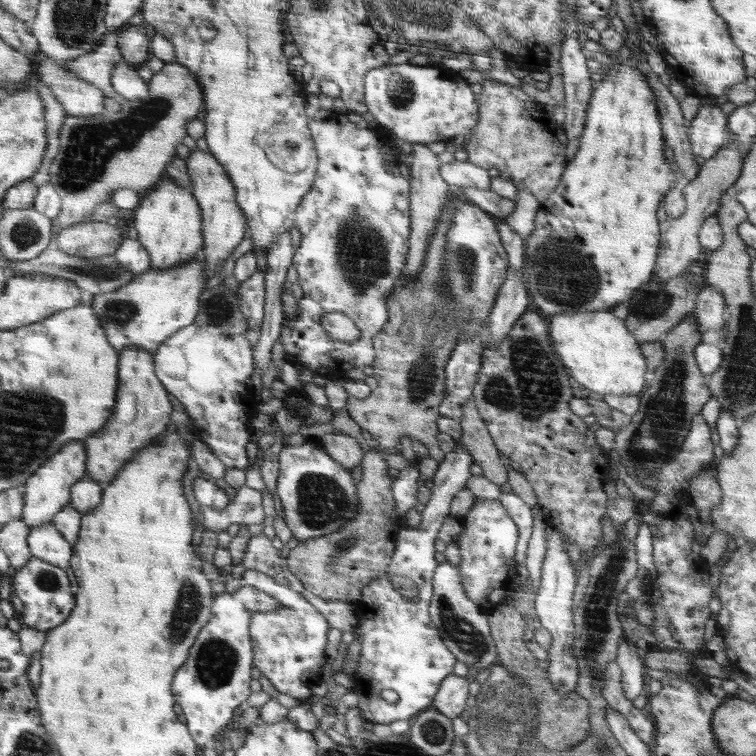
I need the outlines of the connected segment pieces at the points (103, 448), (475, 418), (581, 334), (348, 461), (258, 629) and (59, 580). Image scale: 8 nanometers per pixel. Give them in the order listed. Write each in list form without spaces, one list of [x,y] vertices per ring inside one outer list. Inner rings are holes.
[[[127,346],[127,348],[122,349],[119,352],[119,389],[118,389],[118,400],[120,400],[120,406],[116,406],[116,414],[112,416],[112,418],[108,418],[108,426],[104,426],[104,430],[100,430],[100,434],[94,434],[92,438],[96,438],[96,440],[88,440],[88,444],[86,444],[86,440],[84,440],[85,449],[87,452],[87,475],[90,476],[91,479],[97,480],[102,489],[106,488],[110,484],[110,480],[114,480],[114,477],[117,477],[117,474],[123,469],[122,464],[126,464],[126,460],[130,460],[132,456],[134,456],[134,452],[138,450],[138,448],[144,448],[144,446],[148,446],[154,438],[154,436],[158,436],[160,432],[166,431],[166,424],[168,424],[168,420],[170,420],[170,412],[172,412],[172,406],[170,406],[170,402],[168,402],[168,396],[166,396],[166,390],[164,390],[164,386],[160,383],[159,377],[154,376],[154,366],[152,364],[152,354],[150,351],[144,350],[140,347]],[[126,392],[132,396],[132,406],[130,406],[130,402],[128,402],[128,398],[126,398]]]
[[[468,400],[462,404],[462,435],[457,440],[458,445],[468,449],[474,464],[482,467],[483,476],[499,487],[508,483],[510,473],[500,459],[499,450],[495,447],[485,423],[480,418],[476,404]]]
[[[611,311],[563,312],[550,317],[552,342],[560,362],[570,370],[582,387],[602,396],[606,394],[639,395],[647,386],[649,375],[639,340],[628,330],[623,319]]]
[[[330,434],[318,442],[333,459],[342,463],[348,470],[361,464],[365,452],[357,440],[344,434]]]
[[[250,569],[240,578],[227,580],[229,591],[253,586],[282,602],[278,609],[270,612],[255,612],[251,617],[251,636],[255,644],[255,665],[272,683],[272,686],[299,700],[312,696],[312,686],[320,684],[320,668],[326,664],[326,634],[328,621],[324,615],[304,598],[299,592],[290,590],[276,582],[270,575]]]
[[[32,557],[32,560],[20,570],[13,572],[15,594],[25,603],[22,620],[28,627],[49,631],[62,625],[66,618],[74,612],[74,594],[70,590],[70,580],[64,569],[46,562],[44,559]]]

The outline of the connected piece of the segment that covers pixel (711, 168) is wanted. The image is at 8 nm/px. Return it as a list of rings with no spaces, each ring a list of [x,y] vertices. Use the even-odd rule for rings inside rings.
[[[726,141],[723,144],[723,148],[719,150],[719,153],[716,153],[714,157],[710,158],[710,160],[706,160],[706,162],[701,165],[698,174],[683,188],[683,195],[687,206],[685,213],[675,220],[667,219],[662,220],[660,223],[663,242],[662,245],[660,245],[659,260],[656,265],[657,278],[653,279],[667,281],[668,279],[674,278],[675,276],[688,271],[689,266],[694,262],[697,262],[701,247],[701,244],[699,243],[699,232],[701,226],[706,218],[714,215],[719,209],[727,189],[730,189],[731,186],[737,182],[741,173],[741,168],[743,167],[744,159],[746,159],[746,155],[750,153],[750,149],[751,145],[743,145],[738,141]]]

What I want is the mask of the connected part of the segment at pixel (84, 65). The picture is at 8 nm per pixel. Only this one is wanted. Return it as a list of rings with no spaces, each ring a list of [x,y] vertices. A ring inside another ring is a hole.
[[[119,31],[108,33],[104,37],[104,42],[93,50],[93,53],[83,54],[82,57],[72,59],[67,62],[65,67],[67,71],[78,75],[81,79],[92,83],[94,86],[99,86],[100,90],[104,90],[104,94],[108,98],[112,98],[114,102],[123,104],[127,101],[126,98],[120,96],[114,88],[112,88],[111,74],[114,65],[122,60],[121,52],[117,45]]]

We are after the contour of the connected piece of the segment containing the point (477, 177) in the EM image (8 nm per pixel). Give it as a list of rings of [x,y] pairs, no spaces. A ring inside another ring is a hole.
[[[469,161],[443,165],[440,164],[440,174],[447,181],[447,184],[468,188],[477,188],[480,190],[491,190],[491,178],[485,168],[474,165]]]

